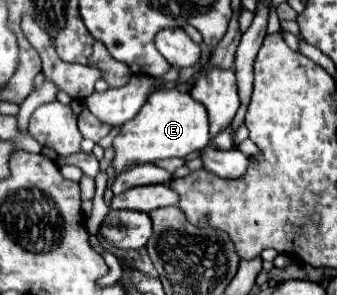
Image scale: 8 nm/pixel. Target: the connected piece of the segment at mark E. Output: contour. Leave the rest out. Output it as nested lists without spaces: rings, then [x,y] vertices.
[[[166,89],[166,91],[154,91],[148,97],[148,103],[140,109],[140,113],[122,125],[120,135],[114,139],[114,169],[120,173],[124,165],[138,161],[138,163],[150,163],[156,159],[168,159],[168,157],[186,157],[192,151],[198,151],[210,143],[208,135],[208,113],[204,111],[204,105],[196,103],[188,91],[180,89]]]

